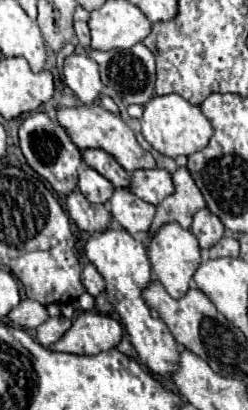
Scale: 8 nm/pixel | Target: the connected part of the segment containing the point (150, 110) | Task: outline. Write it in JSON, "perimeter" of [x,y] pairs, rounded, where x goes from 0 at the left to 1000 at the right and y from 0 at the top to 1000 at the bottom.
{"perimeter":[[[710,227],[661,232],[661,237],[621,237],[589,261],[581,261],[581,280],[565,290],[573,300],[573,329],[581,339],[645,373],[669,383],[710,388],[718,378],[774,378],[806,363],[823,363],[855,334],[855,305],[847,295],[831,295],[831,285],[815,280],[798,256],[758,251],[750,241],[734,241]]]}

